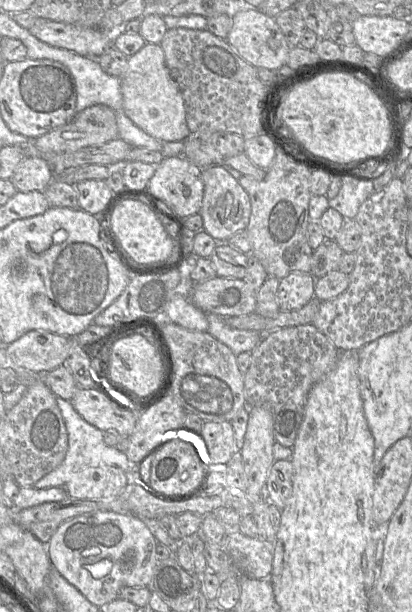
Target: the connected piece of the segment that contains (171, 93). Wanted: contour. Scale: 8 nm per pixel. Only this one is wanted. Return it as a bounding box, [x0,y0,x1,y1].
[120,43,190,141]

